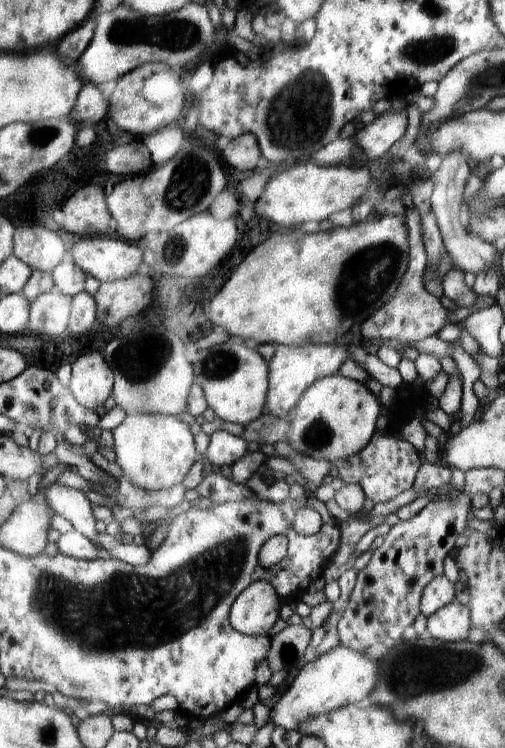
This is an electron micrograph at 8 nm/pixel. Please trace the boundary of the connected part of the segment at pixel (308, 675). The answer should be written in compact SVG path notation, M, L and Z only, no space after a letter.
M337 645L319 656L313 662L308 662L299 670L285 693L269 712L269 719L273 725L282 726L286 730L297 730L301 724L315 716L358 704L369 698L376 686L378 674L377 661L371 661L364 652L346 646Z

